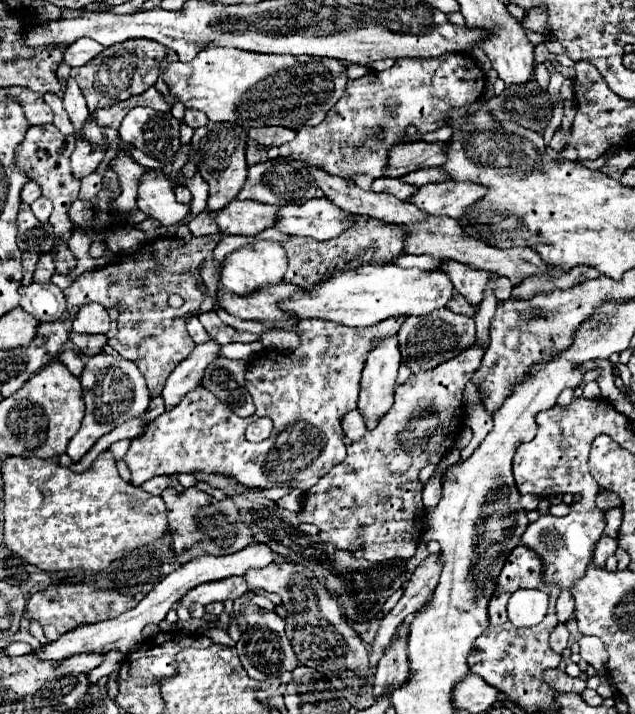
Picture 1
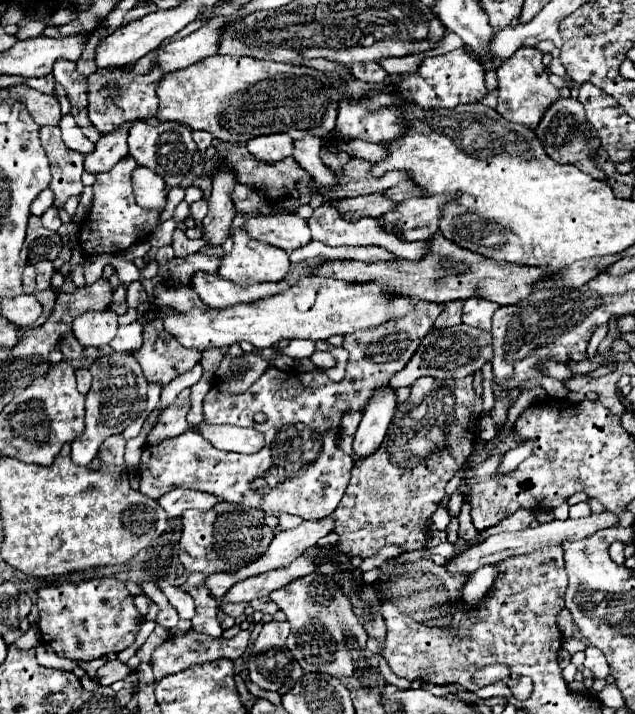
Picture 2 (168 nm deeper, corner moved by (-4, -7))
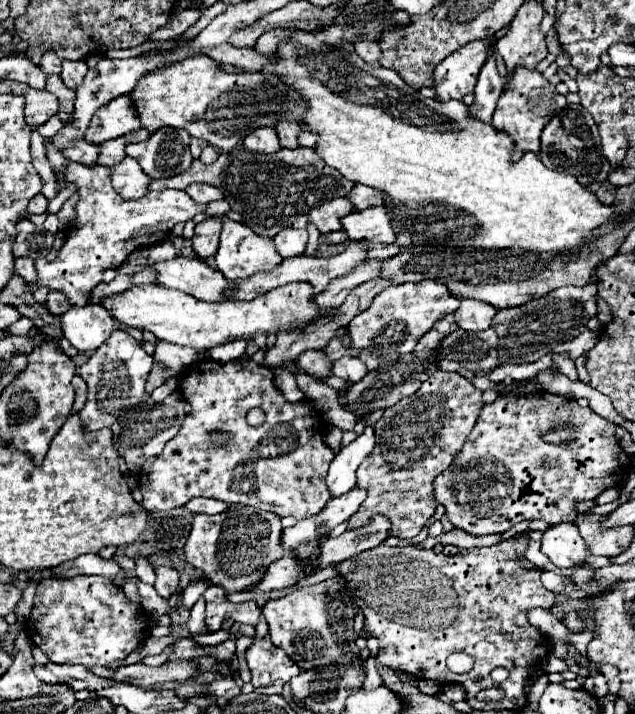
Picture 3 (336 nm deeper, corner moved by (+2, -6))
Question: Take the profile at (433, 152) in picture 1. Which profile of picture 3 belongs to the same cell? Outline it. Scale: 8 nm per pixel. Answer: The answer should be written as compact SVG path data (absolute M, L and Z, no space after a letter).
M298 147L280 149L274 155L234 149L228 153L220 153L220 157L210 165L204 165L196 159L188 171L176 177L152 179L150 189L186 189L190 183L208 183L218 187L230 203L230 209L242 215L244 225L248 225L250 229L254 229L254 233L262 237L274 237L276 231L290 227L296 215L310 213L310 209L314 209L316 205L328 203L336 197L346 197L356 185L344 175L336 173L336 169L320 161L314 149Z

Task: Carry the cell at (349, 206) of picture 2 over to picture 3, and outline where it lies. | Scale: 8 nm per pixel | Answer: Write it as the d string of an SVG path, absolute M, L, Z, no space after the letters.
M338 197L334 201L328 201L328 203L312 209L308 217L310 217L310 223L314 223L318 227L320 233L328 233L328 231L342 229L340 219L354 211L356 209L348 197Z

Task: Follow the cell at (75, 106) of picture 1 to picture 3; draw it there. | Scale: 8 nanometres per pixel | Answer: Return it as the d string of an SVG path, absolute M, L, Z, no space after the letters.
M62 61L62 73L60 73L60 77L66 83L66 87L78 89L86 71L88 71L86 61Z

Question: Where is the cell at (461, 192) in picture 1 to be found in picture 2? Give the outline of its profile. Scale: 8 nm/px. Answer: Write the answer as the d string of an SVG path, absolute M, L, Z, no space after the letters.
M420 196L398 202L398 206L378 218L386 230L400 230L402 238L408 242L426 240L430 234L438 230L440 206L448 202L452 196Z

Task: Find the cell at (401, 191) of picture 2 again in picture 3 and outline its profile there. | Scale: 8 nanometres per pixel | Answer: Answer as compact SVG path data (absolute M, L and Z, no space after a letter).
M356 185L348 197L352 197L352 203L356 205L356 211L364 211L372 205L382 205L380 201L386 201L384 193L380 189L374 189L374 187L368 187L368 185Z

